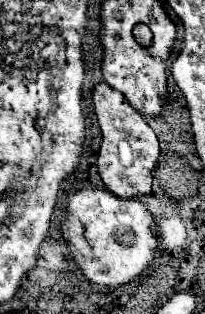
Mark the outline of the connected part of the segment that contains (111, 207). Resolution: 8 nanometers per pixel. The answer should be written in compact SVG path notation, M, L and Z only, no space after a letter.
M88 188L88 190L80 190L68 198L68 216L62 222L62 230L64 230L64 238L70 244L74 260L78 262L78 266L86 274L86 278L94 280L96 284L114 288L114 286L122 286L130 280L136 280L150 266L150 262L158 256L158 236L154 232L154 224L156 224L156 218L148 210L148 206L144 202L140 202L138 198L122 200L108 190Z

